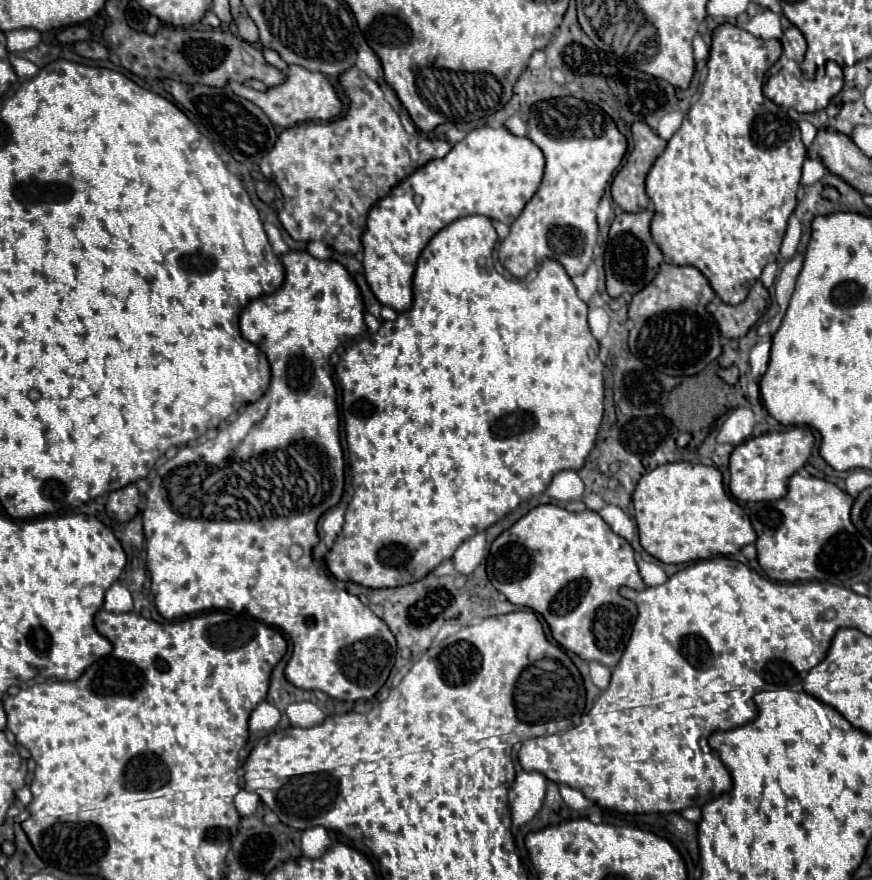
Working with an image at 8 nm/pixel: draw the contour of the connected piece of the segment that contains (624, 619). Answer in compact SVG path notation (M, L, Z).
M555 504L533 508L493 540L491 554L487 558L487 574L491 584L505 594L511 604L525 606L541 614L549 624L555 642L567 652L573 652L587 662L597 660L609 668L619 662L637 618L637 606L631 600L621 598L619 588L631 586L641 590L645 584L641 582L631 544L617 536L597 512L585 510L575 514Z

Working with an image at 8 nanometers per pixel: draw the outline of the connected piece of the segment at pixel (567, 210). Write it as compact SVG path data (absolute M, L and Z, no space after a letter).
M573 96L543 100L531 106L529 112L529 132L527 138L537 144L545 156L544 176L537 194L525 204L519 218L511 224L509 236L499 246L499 262L509 270L515 278L525 278L543 258L553 258L563 264L565 272L573 278L573 274L583 274L593 258L593 248L597 246L597 206L611 180L615 168L621 164L627 140L617 130L615 122L607 112L603 112L597 104L577 100Z

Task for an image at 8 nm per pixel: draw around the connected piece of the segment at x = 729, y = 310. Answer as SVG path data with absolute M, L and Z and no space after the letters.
M757 280L755 286L749 290L749 296L747 296L745 302L741 302L737 306L731 306L731 304L725 304L723 300L715 298L713 302L709 302L707 310L717 318L721 336L741 338L763 316L763 312L767 308L767 300L769 300L769 292Z

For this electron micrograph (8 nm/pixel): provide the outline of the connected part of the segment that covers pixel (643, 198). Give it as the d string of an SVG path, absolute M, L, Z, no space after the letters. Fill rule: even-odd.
M635 122L631 126L631 132L635 148L611 182L611 196L623 212L643 212L649 208L649 198L645 194L645 176L657 156L665 150L667 142L659 138L645 122Z

